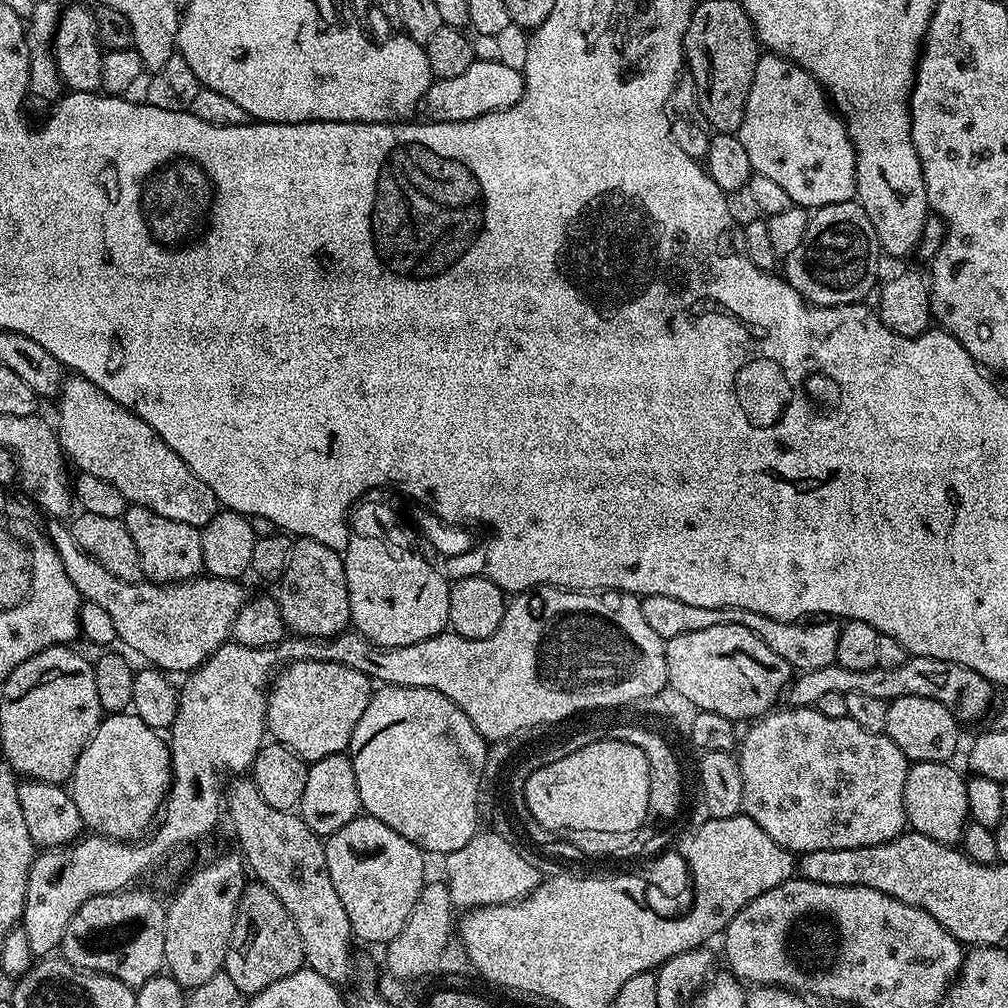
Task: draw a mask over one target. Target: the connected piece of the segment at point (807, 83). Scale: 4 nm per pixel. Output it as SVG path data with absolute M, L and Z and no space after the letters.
M761 55L758 66L754 66L754 82L750 82L750 94L746 98L746 110L742 114L738 135L753 172L782 186L793 205L815 210L846 202L856 195L856 151L848 136L847 124L832 110L828 92L805 68L798 67L785 56Z

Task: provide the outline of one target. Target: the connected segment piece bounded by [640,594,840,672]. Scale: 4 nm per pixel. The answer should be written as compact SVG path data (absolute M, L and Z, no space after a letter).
M650 594L641 599L642 615L646 617L646 622L665 641L670 638L678 638L678 634L690 634L694 630L707 630L710 626L719 624L737 624L746 626L778 658L785 660L793 670L809 672L810 670L822 670L826 666L836 663L838 654L838 634L840 624L832 618L817 619L817 624L809 622L793 622L791 620L775 620L766 618L762 614L754 614L750 610L741 608L707 608L706 606L690 606L686 602L678 602L678 598L665 598L663 594Z

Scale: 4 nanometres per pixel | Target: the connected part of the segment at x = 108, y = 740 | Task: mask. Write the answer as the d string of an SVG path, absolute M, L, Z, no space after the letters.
M128 710L108 714L101 719L96 733L82 750L70 781L72 801L74 806L78 806L85 829L97 836L109 836L111 840L135 842L153 827L168 794L168 785L172 782L172 749L165 737L163 740L160 736L163 735L157 729L146 726L146 722Z

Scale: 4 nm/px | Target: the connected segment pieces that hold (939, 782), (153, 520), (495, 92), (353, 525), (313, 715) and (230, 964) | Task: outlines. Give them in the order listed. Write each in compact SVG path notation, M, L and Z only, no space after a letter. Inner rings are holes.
M915 761L906 774L906 790L904 791L904 818L907 827L918 834L926 834L926 838L934 838L934 842L942 842L953 846L959 845L964 838L964 830L970 823L968 803L966 802L966 786L968 780L960 777L948 762Z
M137 504L126 508L123 521L126 530L130 530L130 538L134 538L134 546L138 546L142 570L151 583L179 584L204 572L200 529L186 522L174 522L174 518L162 518L162 514L154 514L154 510Z
M475 60L458 78L445 80L433 79L428 93L424 95L422 108L428 111L429 121L458 122L473 120L491 112L501 112L517 104L524 97L524 73L518 69L510 69L498 61Z
M367 500L357 503L351 513L348 547L342 553L350 598L351 627L379 648L414 646L414 642L434 638L449 627L449 581L439 567L435 568L422 553L412 549L407 534L400 529L395 514L386 505L376 500Z
M293 660L275 673L267 691L267 731L275 743L285 744L305 762L347 753L354 726L358 726L373 691L373 681L358 670L350 670L350 666L325 660Z
M245 883L244 892L240 895L236 907L236 921L222 971L234 981L234 986L238 986L238 990L244 992L245 997L251 998L256 993L266 990L266 986L270 986L272 982L278 982L278 978L286 978L302 967L305 967L302 938L298 938L298 926L294 926L294 918L290 918L286 906L278 902L274 890L270 890L265 884Z

